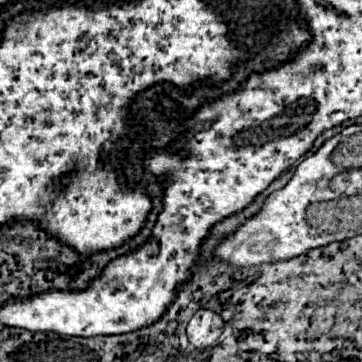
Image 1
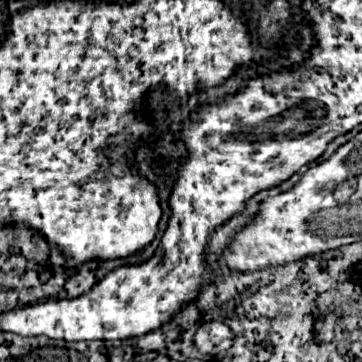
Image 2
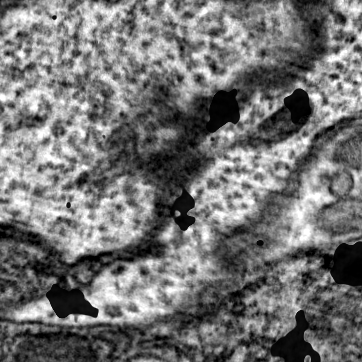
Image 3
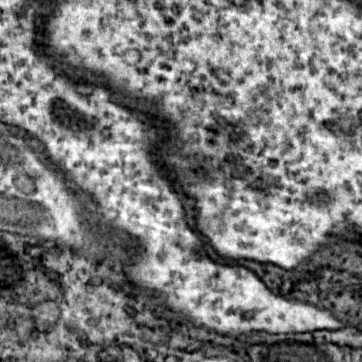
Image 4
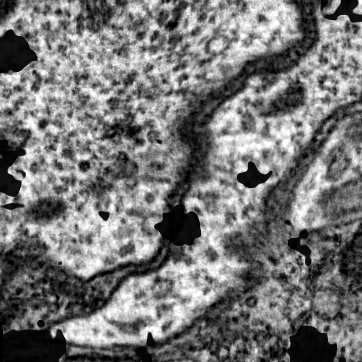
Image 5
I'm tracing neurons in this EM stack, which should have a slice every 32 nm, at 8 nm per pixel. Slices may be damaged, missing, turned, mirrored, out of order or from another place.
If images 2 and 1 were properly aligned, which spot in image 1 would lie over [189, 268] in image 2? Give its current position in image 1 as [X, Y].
[189, 259]

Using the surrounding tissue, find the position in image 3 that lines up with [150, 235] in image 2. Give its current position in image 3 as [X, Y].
[139, 230]

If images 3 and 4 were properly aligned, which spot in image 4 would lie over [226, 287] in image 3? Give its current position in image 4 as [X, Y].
[141, 288]

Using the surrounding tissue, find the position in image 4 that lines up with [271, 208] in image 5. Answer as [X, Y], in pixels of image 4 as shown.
[90, 212]

